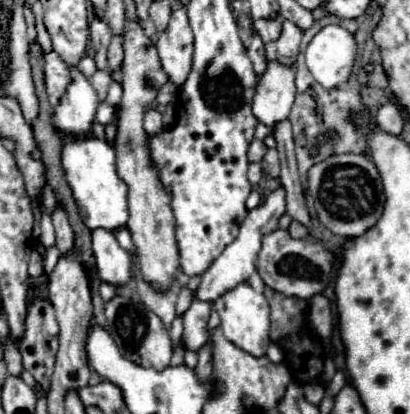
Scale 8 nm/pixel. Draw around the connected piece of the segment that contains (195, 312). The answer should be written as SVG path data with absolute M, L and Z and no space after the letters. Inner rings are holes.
M193 298L191 306L183 314L183 328L185 328L183 342L185 342L185 348L199 350L203 346L203 342L207 342L207 338L211 336L209 330L207 330L209 312L211 312L211 302Z

